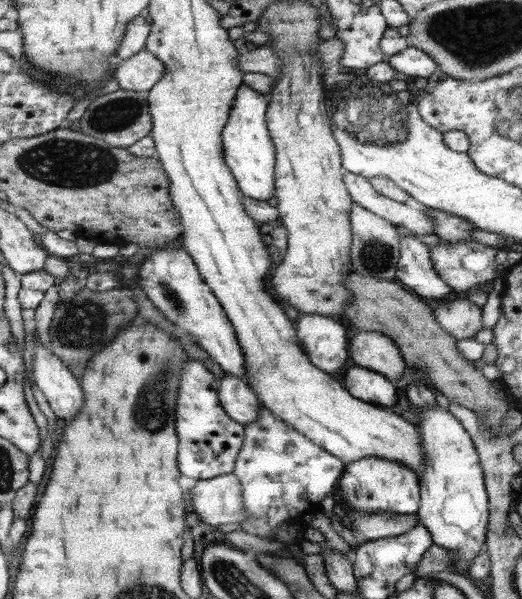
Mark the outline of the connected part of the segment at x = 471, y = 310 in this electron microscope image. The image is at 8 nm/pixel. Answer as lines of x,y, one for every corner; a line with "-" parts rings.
455,298
435,307
440,324
451,336
459,341
464,338
473,339
483,326
482,308
469,301
468,298

